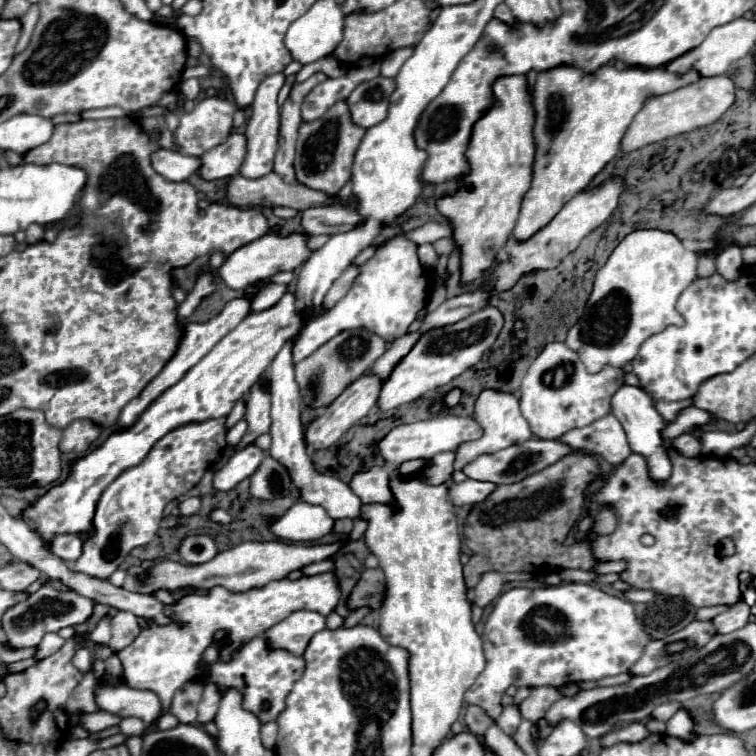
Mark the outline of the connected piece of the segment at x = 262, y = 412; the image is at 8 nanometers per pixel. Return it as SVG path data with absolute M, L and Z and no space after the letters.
M261 378L247 394L247 412L245 412L245 422L249 424L245 436L241 438L241 442L235 446L235 450L243 450L245 446L253 444L257 440L257 436L267 434L271 428L271 398L269 392L263 390L263 382L265 378Z

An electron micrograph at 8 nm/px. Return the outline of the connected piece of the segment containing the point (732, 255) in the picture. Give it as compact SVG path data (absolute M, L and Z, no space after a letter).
M729 246L723 252L717 254L715 258L717 264L717 272L727 278L727 282L735 282L735 278L739 278L741 268L743 268L743 260L741 260L741 248L739 246Z

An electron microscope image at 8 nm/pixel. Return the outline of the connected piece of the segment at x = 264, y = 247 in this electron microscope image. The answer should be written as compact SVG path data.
M293 232L293 234L287 234L287 236L265 234L263 238L241 246L229 258L225 258L225 262L221 264L217 274L229 288L245 290L245 286L259 282L259 280L265 280L265 278L269 278L277 272L299 268L313 254L307 244L309 244L309 234L299 234L299 232Z

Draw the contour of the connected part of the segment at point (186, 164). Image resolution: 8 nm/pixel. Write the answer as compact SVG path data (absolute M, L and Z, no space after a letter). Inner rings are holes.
M157 150L151 156L151 164L167 180L181 182L181 180L187 180L191 174L195 174L199 170L201 158L185 156L185 154L173 152L173 150Z

